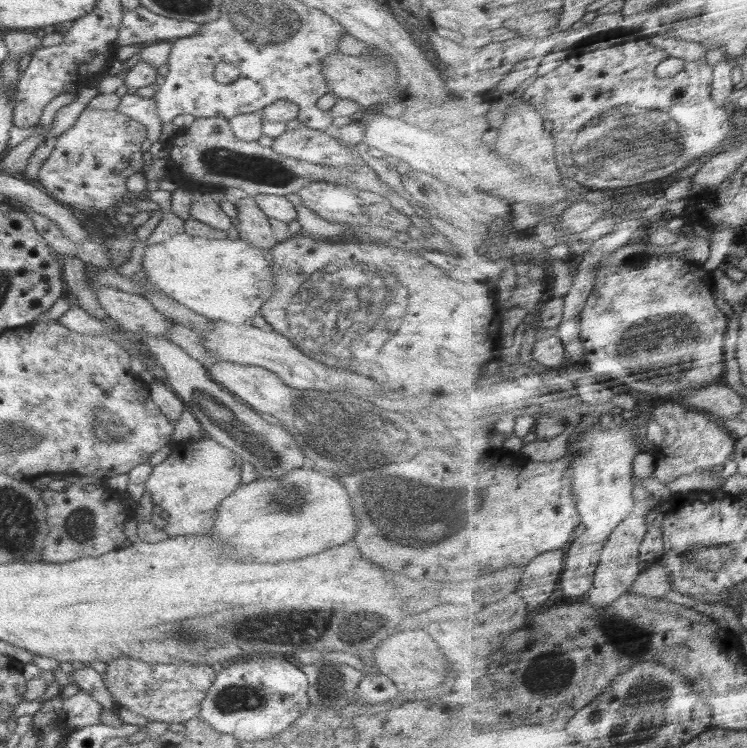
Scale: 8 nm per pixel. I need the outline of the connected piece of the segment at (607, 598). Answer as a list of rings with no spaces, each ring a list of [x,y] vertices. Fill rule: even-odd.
[[[650,496],[648,500],[636,501],[634,512],[621,524],[615,534],[607,542],[607,547],[603,552],[603,559],[598,567],[595,576],[595,586],[591,591],[582,597],[583,602],[588,604],[610,605],[620,597],[628,593],[632,584],[638,580],[641,570],[641,548],[648,534],[648,527],[645,525],[649,515],[648,502],[661,501],[660,496]]]

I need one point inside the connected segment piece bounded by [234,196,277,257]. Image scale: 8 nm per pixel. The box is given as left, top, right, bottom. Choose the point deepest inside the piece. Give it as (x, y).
(253, 226)

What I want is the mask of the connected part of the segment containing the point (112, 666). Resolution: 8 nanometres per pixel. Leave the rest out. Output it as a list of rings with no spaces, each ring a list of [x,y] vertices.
[[[130,657],[109,660],[104,670],[103,682],[115,703],[148,721],[186,723],[199,717],[201,703],[216,679],[215,667],[209,664],[174,662],[148,664]]]

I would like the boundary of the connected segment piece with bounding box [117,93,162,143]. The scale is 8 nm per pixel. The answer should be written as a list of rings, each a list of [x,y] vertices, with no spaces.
[[[134,94],[124,95],[117,108],[122,114],[146,127],[146,138],[156,142],[160,138],[161,120],[157,115],[155,100]]]

